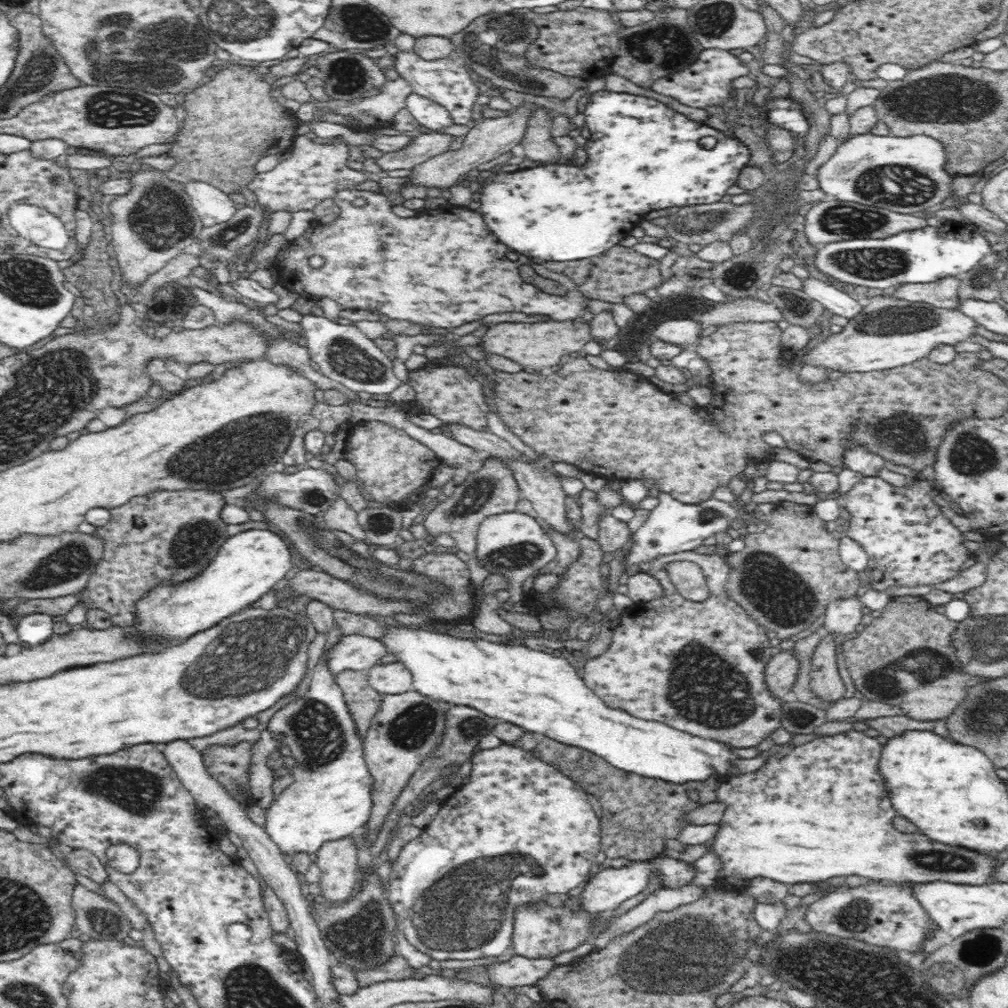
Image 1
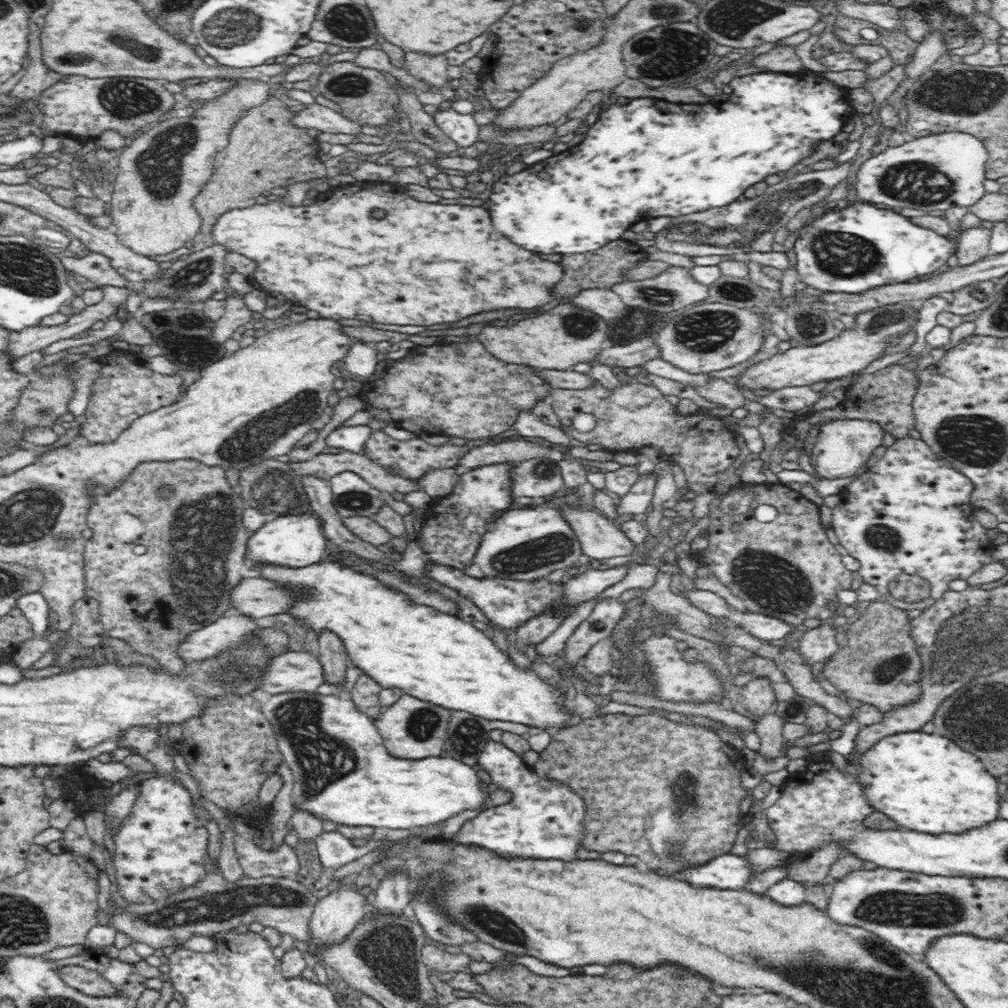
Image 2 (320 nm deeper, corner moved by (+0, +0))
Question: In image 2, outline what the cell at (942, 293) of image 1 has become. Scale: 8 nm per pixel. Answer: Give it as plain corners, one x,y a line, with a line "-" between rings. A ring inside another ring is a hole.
978,226
962,231
956,242
958,262
968,265
988,256
990,239
991,230
988,228

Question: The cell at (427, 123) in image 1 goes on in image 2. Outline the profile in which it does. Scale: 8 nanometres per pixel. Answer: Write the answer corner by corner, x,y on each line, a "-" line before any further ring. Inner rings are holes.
447,108
440,109
433,117
436,124
458,147
467,148
480,142
479,125
472,114
461,114

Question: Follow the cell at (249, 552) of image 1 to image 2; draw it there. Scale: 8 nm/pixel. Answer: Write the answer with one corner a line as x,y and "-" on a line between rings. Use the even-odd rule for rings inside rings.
312,510
298,515
271,517
267,524
253,532
248,542
247,558
254,562
280,564
282,567
302,568
321,562
326,552
326,537
322,519

